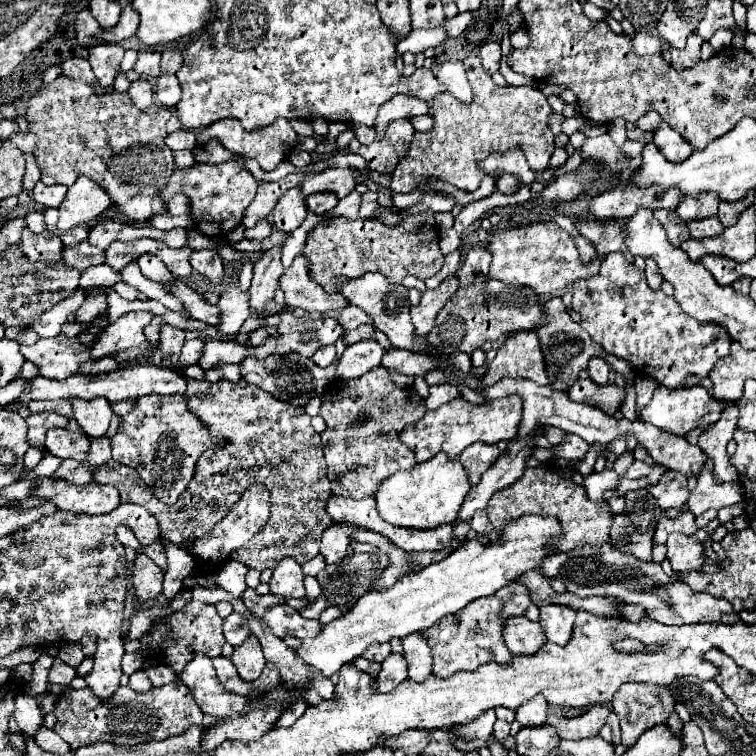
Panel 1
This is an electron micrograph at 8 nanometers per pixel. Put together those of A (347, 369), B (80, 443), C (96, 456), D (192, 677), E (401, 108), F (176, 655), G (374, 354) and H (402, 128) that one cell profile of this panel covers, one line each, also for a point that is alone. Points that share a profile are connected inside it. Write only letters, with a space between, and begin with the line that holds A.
A G
B
C
D
E
F
H

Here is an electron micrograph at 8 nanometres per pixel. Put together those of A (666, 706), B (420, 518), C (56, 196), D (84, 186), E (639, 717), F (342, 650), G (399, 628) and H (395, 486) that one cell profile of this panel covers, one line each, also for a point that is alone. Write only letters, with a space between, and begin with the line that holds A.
A E
B H
C
D
F G

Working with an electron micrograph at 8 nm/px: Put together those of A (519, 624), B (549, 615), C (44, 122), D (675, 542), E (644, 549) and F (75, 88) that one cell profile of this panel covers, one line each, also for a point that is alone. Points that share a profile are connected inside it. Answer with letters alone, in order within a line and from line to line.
A
B
C F
D
E

